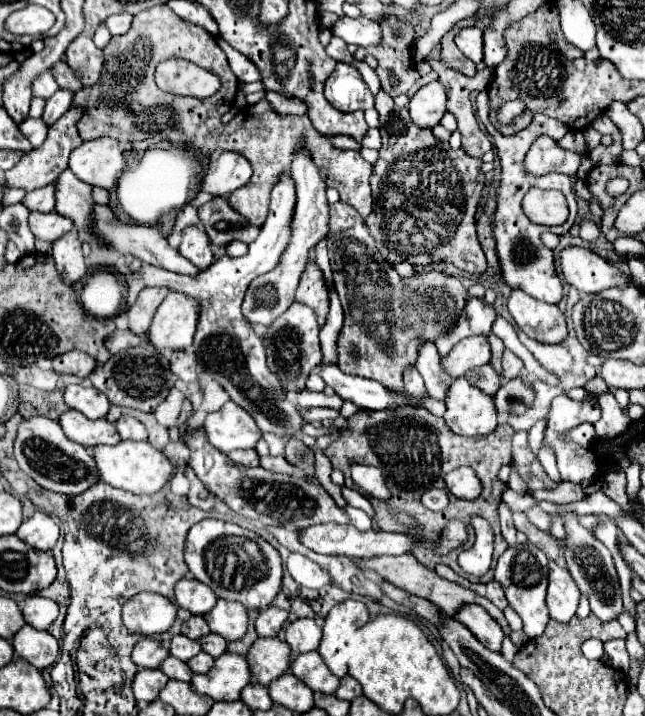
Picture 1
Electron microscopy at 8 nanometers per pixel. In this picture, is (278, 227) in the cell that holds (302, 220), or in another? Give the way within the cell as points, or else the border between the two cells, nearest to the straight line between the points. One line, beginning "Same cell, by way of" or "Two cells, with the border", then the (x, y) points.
Two cells, with the border (244, 299), (248, 286), (258, 276), (271, 272), (278, 265), (290, 241), (291, 221), (294, 206), (296, 205), (296, 187), (290, 173)

